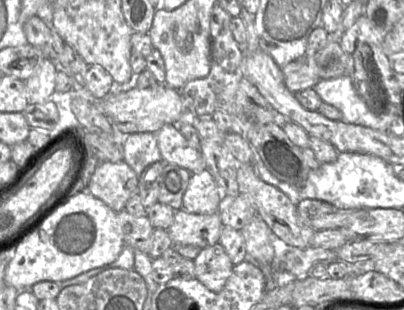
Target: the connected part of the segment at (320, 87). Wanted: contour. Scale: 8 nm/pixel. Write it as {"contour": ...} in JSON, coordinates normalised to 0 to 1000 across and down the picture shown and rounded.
{"contour":[[[864,242],[797,255],[772,287],[804,332],[842,355],[847,390],[958,426],[953,394],[894,316]]]}

